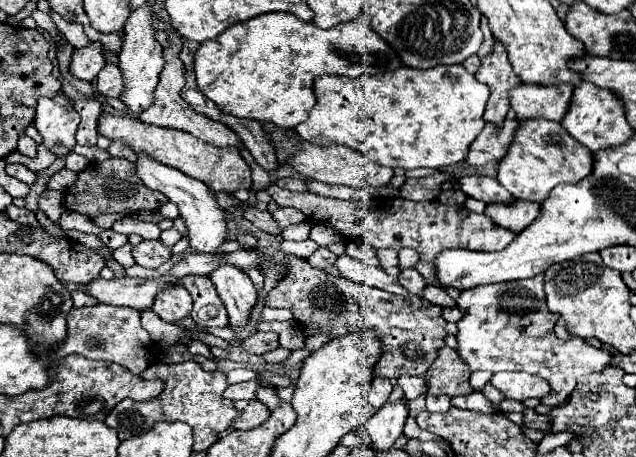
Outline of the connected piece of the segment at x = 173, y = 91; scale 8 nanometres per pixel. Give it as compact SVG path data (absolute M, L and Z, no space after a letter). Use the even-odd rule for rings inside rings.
M170 29L168 31L168 47L164 47L164 59L166 59L166 65L164 65L164 69L162 69L162 73L160 73L160 83L158 83L158 87L156 87L156 93L154 93L154 103L152 103L152 107L148 107L146 111L142 111L140 113L140 121L142 123L150 123L150 125L158 125L158 127L170 127L170 129L180 129L180 131L186 131L186 133L190 133L190 135L194 135L194 137L198 137L198 139L202 139L202 141L206 141L206 143L210 143L210 145L214 145L214 147L242 147L242 141L240 141L240 137L232 131L232 129L228 129L226 125L222 125L222 123L218 123L218 121L212 121L212 119L208 119L208 117L204 117L204 115L200 115L200 113L196 113L182 97L180 97L180 89L184 87L184 65L182 65L182 61L178 59L178 53L180 53L180 49L182 49L182 37L180 37L180 33L176 31L176 29Z

